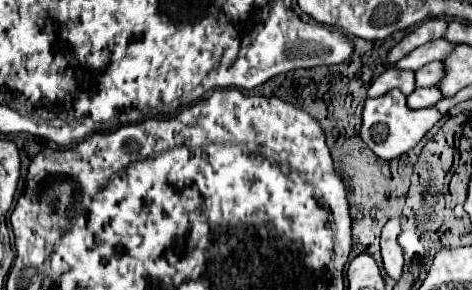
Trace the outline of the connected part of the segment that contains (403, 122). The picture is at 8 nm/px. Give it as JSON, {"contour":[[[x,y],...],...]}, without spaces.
{"contour":[[[393,89],[385,93],[383,97],[377,99],[367,99],[365,109],[363,109],[363,125],[361,125],[361,139],[363,143],[379,157],[385,161],[391,161],[395,157],[401,157],[409,149],[413,149],[423,135],[441,119],[441,113],[437,113],[435,107],[429,109],[409,109],[405,103],[405,95],[399,89]]]}

